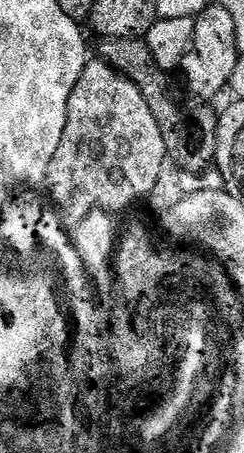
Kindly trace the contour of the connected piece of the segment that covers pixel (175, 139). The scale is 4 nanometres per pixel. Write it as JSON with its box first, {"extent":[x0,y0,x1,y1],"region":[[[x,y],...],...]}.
{"extent":[97,38,216,172],"region":[[[145,38],[141,39],[102,39],[99,42],[97,58],[116,69],[124,77],[128,77],[144,93],[144,101],[148,101],[148,109],[152,109],[152,117],[156,117],[156,125],[160,125],[160,133],[164,137],[166,153],[171,164],[175,163],[182,171],[205,172],[214,163],[216,153],[216,115],[215,112],[202,111],[189,123],[182,116],[176,100],[170,96],[170,83],[167,72],[159,69],[152,61],[152,53],[148,49]]]}

